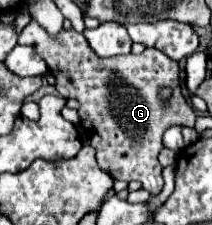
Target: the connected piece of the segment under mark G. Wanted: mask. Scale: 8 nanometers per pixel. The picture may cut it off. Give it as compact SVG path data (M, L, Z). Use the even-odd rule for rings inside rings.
M32 19L18 37L20 45L30 45L46 61L56 77L56 89L62 97L78 99L80 127L96 149L96 161L102 171L118 181L140 181L148 193L160 193L164 187L158 153L164 149L162 135L170 125L194 125L196 111L186 103L180 91L178 63L154 47L144 53L98 57L86 37L68 31L68 39L50 39ZM158 89L172 89L170 101L158 101Z

